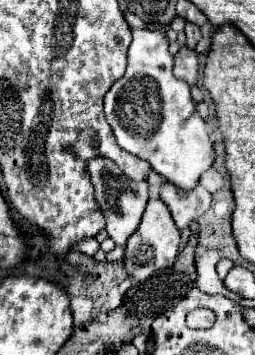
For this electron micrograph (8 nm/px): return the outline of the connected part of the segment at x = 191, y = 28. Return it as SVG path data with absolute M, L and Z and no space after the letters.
M187 22L187 24L185 24L185 36L187 36L187 46L189 46L189 48L195 48L195 44L197 44L199 38L201 38L199 26Z

